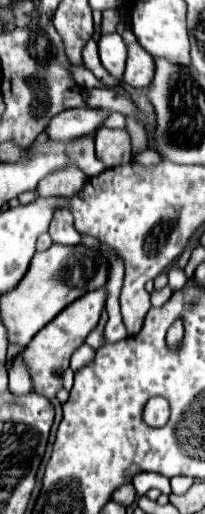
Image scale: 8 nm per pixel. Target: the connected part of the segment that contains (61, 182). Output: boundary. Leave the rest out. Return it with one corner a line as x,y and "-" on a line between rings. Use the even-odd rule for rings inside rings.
74,164
64,166
60,170
50,172
50,176
42,178
38,184
38,194
40,196
74,196
78,190
82,190
86,176
82,170

